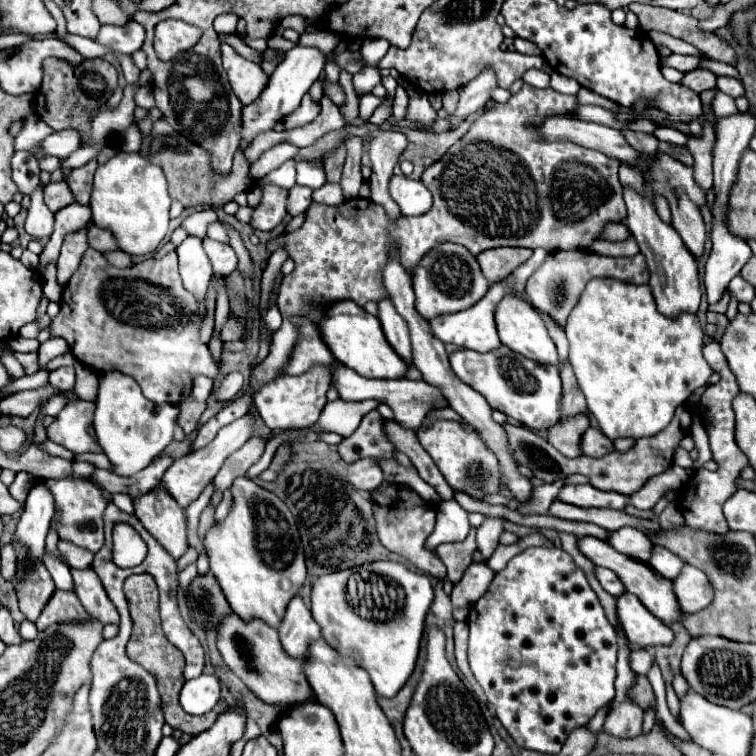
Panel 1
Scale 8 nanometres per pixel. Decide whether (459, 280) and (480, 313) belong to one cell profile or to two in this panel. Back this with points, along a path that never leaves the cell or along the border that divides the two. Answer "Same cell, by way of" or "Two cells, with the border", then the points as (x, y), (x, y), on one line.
Two cells, with the border (429, 321), (472, 308), (485, 296), (491, 284)

